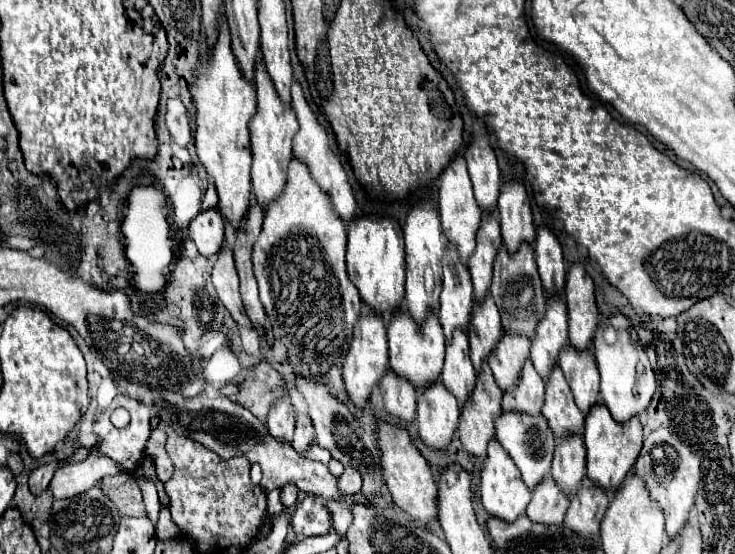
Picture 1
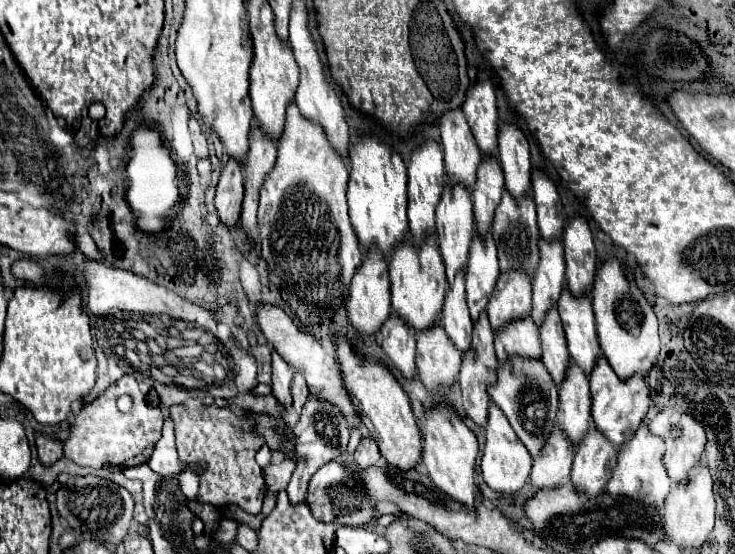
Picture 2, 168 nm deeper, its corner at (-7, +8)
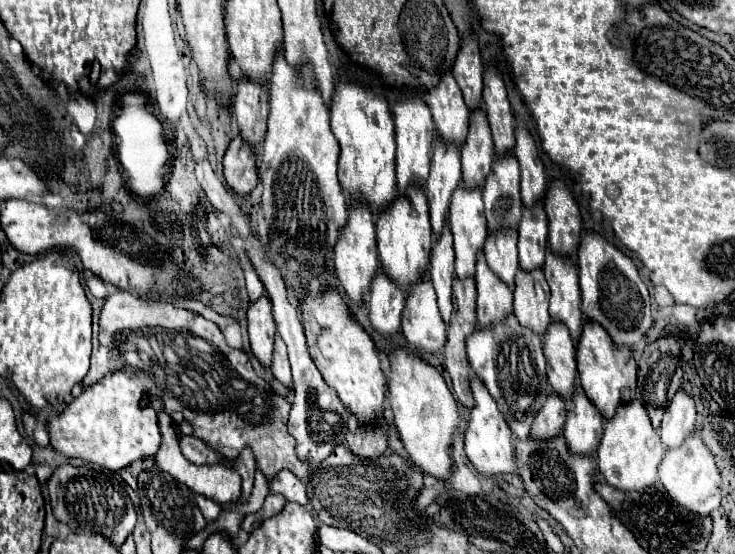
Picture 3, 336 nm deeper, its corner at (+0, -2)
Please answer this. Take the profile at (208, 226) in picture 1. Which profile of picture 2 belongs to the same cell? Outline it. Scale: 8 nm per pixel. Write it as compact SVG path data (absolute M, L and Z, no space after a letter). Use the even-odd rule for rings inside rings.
M229 158L217 184L215 206L217 206L219 220L225 226L233 226L241 214L241 202L243 202L243 192L245 192L241 170L243 170L241 162Z

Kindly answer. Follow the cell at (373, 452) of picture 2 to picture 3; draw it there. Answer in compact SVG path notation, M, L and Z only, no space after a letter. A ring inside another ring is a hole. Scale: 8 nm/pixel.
M378 426L374 432L358 430L356 434L348 434L346 442L348 442L348 448L354 456L372 460L372 458L378 458L378 456L384 454L384 450L386 450L386 432L384 432L382 426Z

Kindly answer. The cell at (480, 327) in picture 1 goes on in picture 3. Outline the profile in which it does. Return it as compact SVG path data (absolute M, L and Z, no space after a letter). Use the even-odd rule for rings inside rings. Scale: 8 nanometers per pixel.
M458 188L454 204L450 204L450 232L454 236L456 250L456 276L460 280L476 276L476 256L484 248L488 228L484 218L482 192L466 192Z

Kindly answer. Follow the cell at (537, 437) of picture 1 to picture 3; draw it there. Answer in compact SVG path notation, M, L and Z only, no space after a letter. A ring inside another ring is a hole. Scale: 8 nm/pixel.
M508 320L498 328L476 330L468 336L468 360L474 374L484 382L490 396L496 400L500 414L508 422L518 440L526 440L536 414L544 406L550 386L546 378L546 360L542 354L542 342L534 340L518 320Z

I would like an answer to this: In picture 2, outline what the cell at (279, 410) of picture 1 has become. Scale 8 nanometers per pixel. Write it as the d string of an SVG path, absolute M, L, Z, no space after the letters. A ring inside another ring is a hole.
M271 348L271 360L273 360L273 396L285 406L291 406L291 380L293 380L293 368Z

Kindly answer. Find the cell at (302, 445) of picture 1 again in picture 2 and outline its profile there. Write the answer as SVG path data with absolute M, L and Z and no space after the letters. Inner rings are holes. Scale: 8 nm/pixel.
M301 372L293 374L293 386L291 386L291 396L293 396L293 408L297 408L297 412L301 412L301 406L307 402L307 394L309 388L305 384L305 378Z

